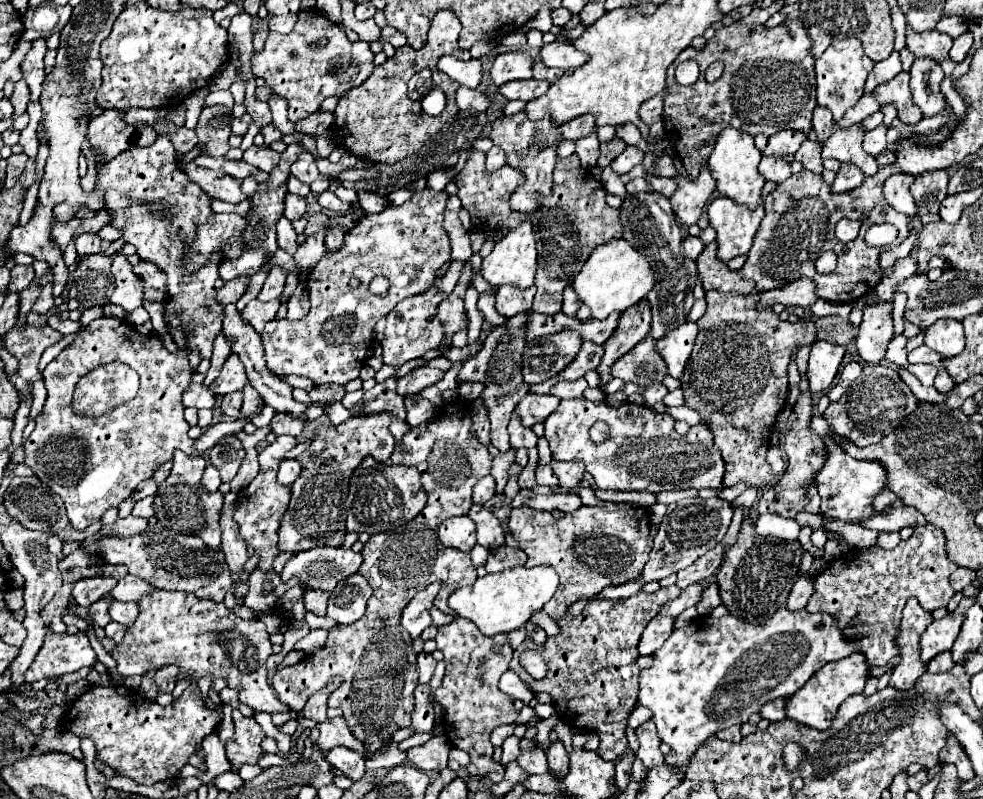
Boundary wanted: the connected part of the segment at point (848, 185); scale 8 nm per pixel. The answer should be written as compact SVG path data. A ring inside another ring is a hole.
M843 163L841 169L837 171L837 179L835 179L835 183L831 185L831 189L833 189L835 193L843 193L843 191L857 189L861 183L863 183L863 173L861 173L861 169L855 167L855 165Z

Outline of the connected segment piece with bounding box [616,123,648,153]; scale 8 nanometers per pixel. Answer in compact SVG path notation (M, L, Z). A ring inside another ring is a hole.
M626 123L623 127L618 126L616 128L616 135L622 138L627 145L639 147L644 153L647 153L647 143L639 129L632 123Z

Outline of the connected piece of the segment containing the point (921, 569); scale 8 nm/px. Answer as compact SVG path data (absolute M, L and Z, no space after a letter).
M933 525L915 527L907 541L901 541L895 549L885 551L879 545L869 549L849 551L843 557L833 559L819 575L813 577L815 593L807 603L807 611L825 611L835 617L841 633L859 645L867 657L867 665L885 667L899 655L895 649L895 637L899 635L901 611L909 595L915 595L921 603L929 603L929 609L945 607L955 595L949 575L957 569L949 561L945 551L945 535Z

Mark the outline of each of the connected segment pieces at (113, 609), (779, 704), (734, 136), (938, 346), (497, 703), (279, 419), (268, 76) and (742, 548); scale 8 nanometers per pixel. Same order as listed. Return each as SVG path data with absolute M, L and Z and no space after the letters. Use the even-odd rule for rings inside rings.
M111 601L109 605L109 615L113 621L123 623L123 625L131 625L131 621L135 621L137 615L137 605L135 603L123 603L123 601Z
M773 699L773 701L769 701L759 713L765 719L769 719L769 721L781 721L781 719L785 719L785 699Z
M727 127L719 133L715 141L715 149L711 151L707 159L707 165L709 165L713 179L717 181L717 191L721 195L733 199L737 205L751 205L751 209L755 209L761 201L761 189L765 185L763 177L757 171L759 161L761 161L761 151L757 151L753 137L739 129Z
M939 319L931 327L927 327L925 345L937 351L941 357L953 357L965 347L963 325L953 319Z
M455 617L449 625L437 627L435 641L437 649L445 655L443 661L447 665L443 683L435 691L435 701L445 711L445 735L457 749L469 753L471 763L467 765L467 771L471 775L487 777L489 781L499 783L505 775L505 769L493 759L493 745L489 741L489 735L495 727L503 723L513 723L519 715L513 699L497 687L497 681L509 669L509 661L513 655L513 649L507 643L507 635L501 633L495 637L485 637L483 633L479 633L475 623L463 617Z
M275 413L271 419L271 433L273 435L293 435L299 437L303 431L303 423L305 421L295 421L293 417L287 417L287 413Z
M301 11L291 33L269 33L265 49L251 59L253 75L261 77L273 93L281 95L289 103L289 121L301 121L321 107L331 95L343 95L349 89L361 85L373 71L373 51L365 41L349 41L345 31L329 21L323 13ZM327 37L329 43L319 47L317 41Z
M747 487L745 493L741 493L735 499L737 507L745 509L745 521L743 529L739 531L739 541L731 545L723 557L723 563L717 571L717 583L719 583L719 595L723 605L731 615L739 615L747 621L767 621L781 605L785 605L793 581L799 579L799 563L801 563L801 545L789 543L789 541L775 541L775 539L763 539L755 533L753 521L749 519L751 507L759 499L757 487Z

